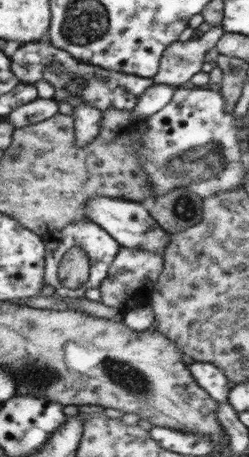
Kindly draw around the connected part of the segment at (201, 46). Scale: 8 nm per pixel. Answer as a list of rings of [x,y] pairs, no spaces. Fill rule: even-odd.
[[[222,25],[211,26],[199,40],[174,41],[160,57],[158,73],[154,75],[154,83],[187,87],[192,76],[202,72],[204,55],[224,33]]]

